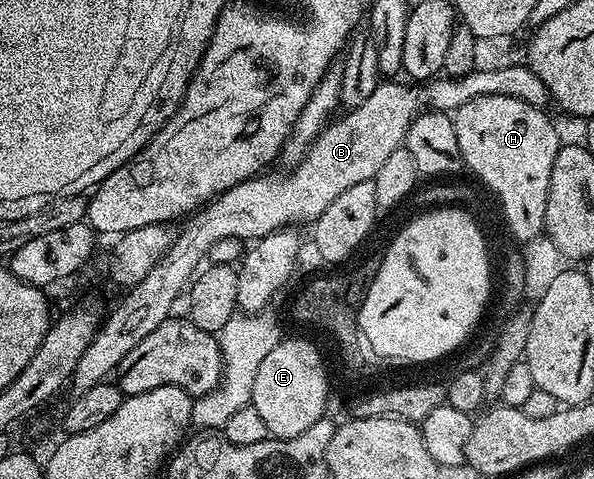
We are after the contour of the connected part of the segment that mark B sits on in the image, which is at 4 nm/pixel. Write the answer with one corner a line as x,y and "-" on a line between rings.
525,63
506,64
503,68
481,68
463,76
442,74
433,80
418,82
413,86
409,83
406,85
394,84
398,82
380,82
363,104
349,109
345,113
347,116
339,115
337,119
322,129
322,133
315,138
306,151
305,158
300,163
293,165
287,171
290,173
283,180
277,180
274,176
266,176
270,174
259,174
252,180
245,180
232,186
227,192
220,193
209,204
199,208
181,225
183,228
176,232
171,239
170,249
160,258
160,262
156,262
156,266
152,266
152,270
148,270
148,274
144,274
144,278
140,278
140,282
129,289
123,295
126,297
103,319
94,340
88,342
88,350
84,350
84,356
80,358
80,362
76,362
76,370
72,377
73,391
79,393
84,390
92,390
92,386
103,383
109,377
106,376
109,372
110,375
117,373
118,364
124,358
124,354
128,354
128,350
132,350
132,346
144,342
144,338
148,338
148,334
152,334
152,330
156,330
156,326
171,319
173,312
170,311
173,310
178,295
181,292
183,295
187,291
192,277
206,260
208,250
212,250
212,245
220,242
220,238
240,238
243,242
256,241
261,236
280,232
291,226
298,226
294,224
302,224
305,220
307,222
318,220
320,214
324,214
324,210
328,210
328,206
332,206
332,202
336,202
336,198
340,198
340,194
344,194
344,190
348,190
348,186
356,186
356,182
373,180
374,175
380,170
380,166
384,166
384,161
392,155
392,150
403,147
408,126
412,126
414,119
421,116
423,112
429,110
453,114
460,106
464,106
464,102
472,102
472,98
481,96
520,98
520,102
528,102
528,106
536,106
541,109
547,107
546,87

